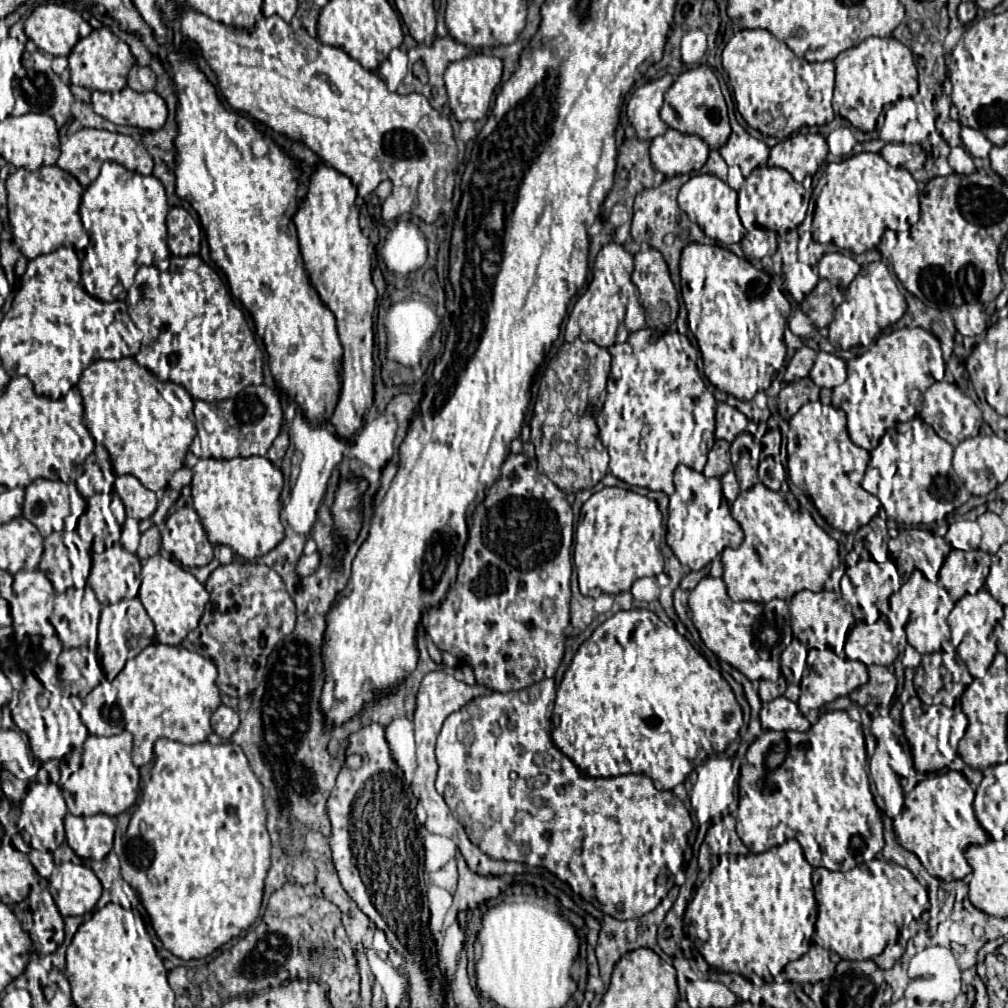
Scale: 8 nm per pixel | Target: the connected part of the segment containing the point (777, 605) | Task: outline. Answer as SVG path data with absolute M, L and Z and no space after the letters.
M705 577L689 595L689 609L693 625L697 627L703 643L719 659L733 665L749 680L766 679L777 681L781 675L779 657L781 651L791 643L791 621L787 603L773 599L767 605L763 603L735 603L727 595L727 585L723 579Z

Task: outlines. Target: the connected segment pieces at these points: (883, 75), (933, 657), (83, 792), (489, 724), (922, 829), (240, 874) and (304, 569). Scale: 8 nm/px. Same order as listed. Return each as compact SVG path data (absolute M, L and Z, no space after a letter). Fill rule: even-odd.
M869 37L861 41L857 47L851 47L835 57L835 93L833 93L833 109L837 115L847 119L859 131L873 131L881 109L887 103L895 103L903 97L913 97L918 92L918 72L913 61L913 53L895 37Z
M941 653L923 655L921 665L915 671L915 689L923 703L931 703L933 695L943 687L941 681Z
M123 731L113 737L93 737L89 735L81 749L73 749L61 759L61 791L69 813L73 815L97 815L105 813L115 817L127 811L139 791L139 769L131 761L133 735Z
M543 679L523 691L475 697L465 707L451 713L443 723L435 745L439 765L435 789L443 795L453 815L457 813L455 817L463 821L469 841L491 859L543 867L587 901L599 901L603 913L615 919L641 917L653 911L653 907L657 907L657 903L661 903L661 899L675 885L675 873L683 867L683 851L688 846L689 831L693 827L691 815L673 791L657 791L647 775L629 773L609 779L581 775L575 763L551 741L553 701L555 681ZM517 825L523 827L521 833ZM525 835L531 837L527 845L523 845ZM569 855L573 855L570 871Z
M947 771L919 781L915 789L905 795L901 817L893 821L899 843L915 853L923 867L937 879L955 881L971 875L971 865L965 859L967 847L989 841L989 835L975 817L974 798L975 790L965 775L959 771Z
M159 739L155 743L155 763L151 771L151 781L141 791L141 801L137 803L135 813L131 815L131 823L125 833L125 855L121 857L121 875L123 879L139 893L141 903L145 911L149 913L151 925L161 939L163 947L169 949L175 957L181 959L201 959L211 955L215 949L219 949L223 943L231 941L231 937L237 937L241 931L253 925L253 921L259 917L261 897L263 897L263 881L269 869L269 857L271 857L271 841L265 827L265 807L263 807L263 791L261 783L253 775L245 753L239 745L233 743L219 743L211 745L209 741L195 743L195 745L183 745L171 739Z
M317 551L313 555L303 555L297 563L297 573L299 575L311 575L319 567L319 561L321 561L321 555Z

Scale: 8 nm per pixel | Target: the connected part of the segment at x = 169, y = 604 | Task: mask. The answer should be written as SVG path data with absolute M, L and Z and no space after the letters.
M161 555L145 559L141 569L141 589L137 597L141 599L145 611L155 623L159 643L165 645L179 645L187 637L187 633L197 627L203 609L209 601L209 593L189 571Z

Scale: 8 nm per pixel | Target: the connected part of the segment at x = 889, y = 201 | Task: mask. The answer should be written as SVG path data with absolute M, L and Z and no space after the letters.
M859 153L845 161L829 163L812 192L811 199L815 201L813 239L819 243L835 243L839 249L847 249L851 253L865 253L875 249L885 227L899 231L919 221L919 194L917 181L911 177L911 173L901 167L891 167L879 153Z

